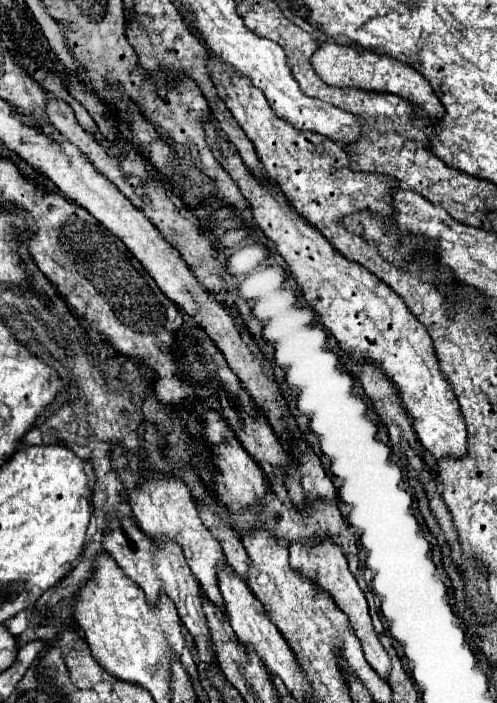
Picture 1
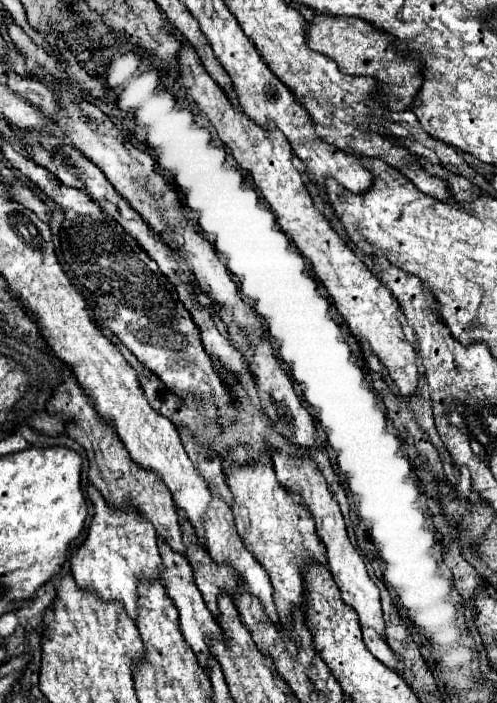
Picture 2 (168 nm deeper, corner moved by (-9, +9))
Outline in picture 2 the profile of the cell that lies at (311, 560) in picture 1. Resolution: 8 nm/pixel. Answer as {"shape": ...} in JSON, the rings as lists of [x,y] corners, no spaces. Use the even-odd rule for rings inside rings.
{"shape":[[[269,448],[269,450],[271,450],[271,458],[273,458],[273,464],[275,464],[275,472],[277,472],[279,482],[285,488],[293,490],[293,492],[301,492],[307,508],[311,510],[311,514],[315,518],[317,536],[325,544],[327,566],[329,566],[331,574],[333,574],[335,584],[341,590],[343,602],[355,608],[355,612],[359,614],[359,624],[361,626],[371,626],[371,628],[375,628],[375,630],[379,630],[383,634],[385,624],[383,624],[383,616],[381,616],[379,588],[371,582],[363,558],[357,554],[357,550],[349,542],[349,536],[347,536],[347,530],[345,530],[345,522],[343,522],[339,504],[337,504],[335,496],[329,492],[327,482],[325,482],[321,470],[317,468],[317,462],[313,458],[309,458],[309,456],[297,458],[297,456],[291,456],[291,454],[285,454],[285,452],[277,452],[275,448]]]}

